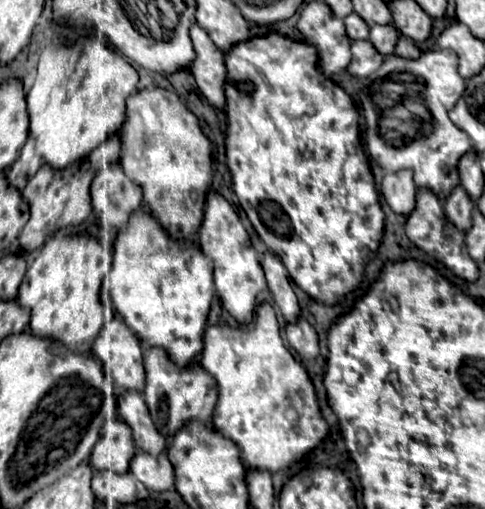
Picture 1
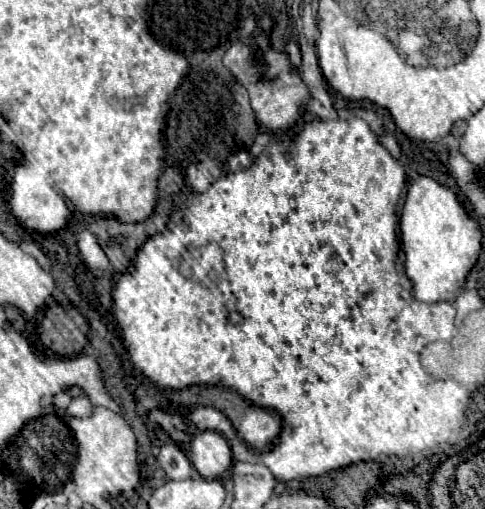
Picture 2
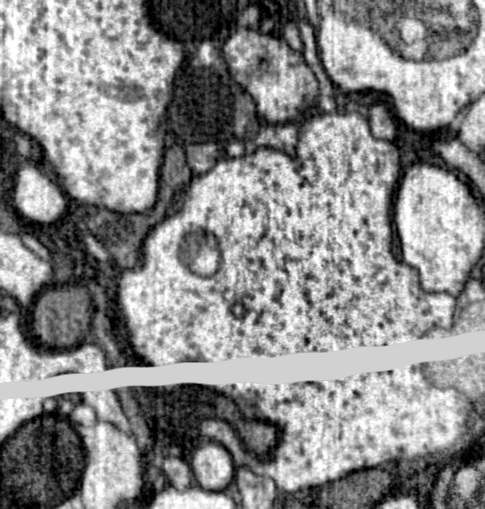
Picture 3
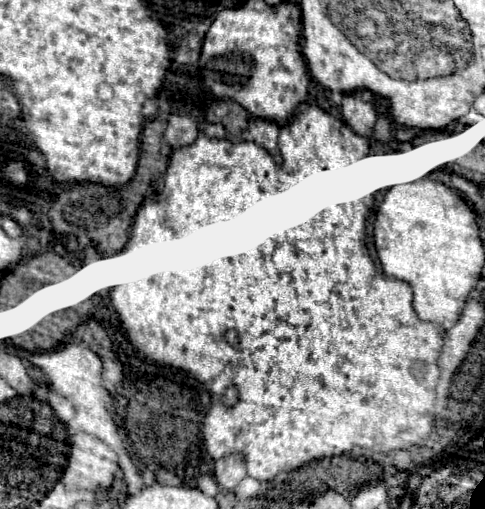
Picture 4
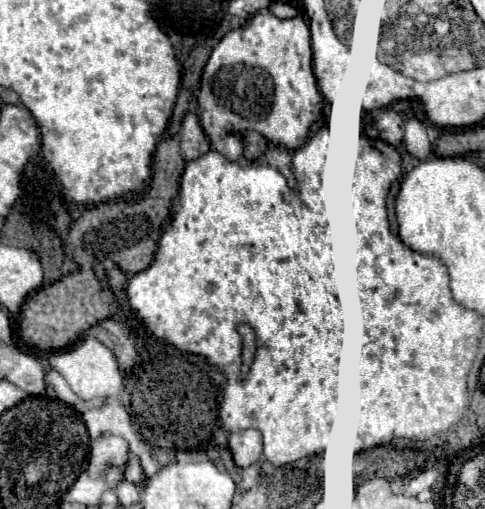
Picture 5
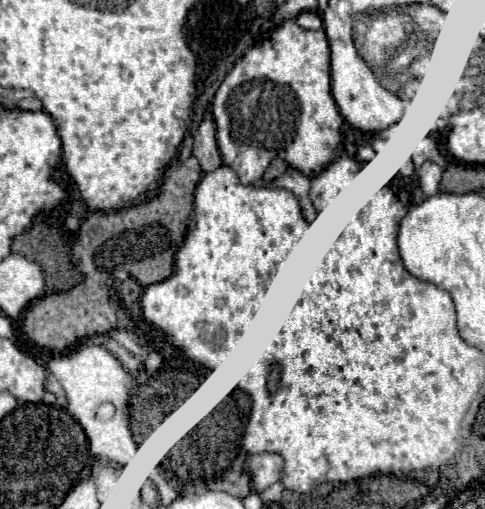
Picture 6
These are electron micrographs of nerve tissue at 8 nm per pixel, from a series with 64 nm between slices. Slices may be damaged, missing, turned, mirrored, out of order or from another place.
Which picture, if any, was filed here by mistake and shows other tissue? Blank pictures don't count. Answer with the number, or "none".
1

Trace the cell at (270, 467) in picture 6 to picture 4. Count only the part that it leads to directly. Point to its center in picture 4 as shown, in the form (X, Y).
(231, 473)

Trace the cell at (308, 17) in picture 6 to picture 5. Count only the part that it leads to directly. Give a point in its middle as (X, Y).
(283, 11)

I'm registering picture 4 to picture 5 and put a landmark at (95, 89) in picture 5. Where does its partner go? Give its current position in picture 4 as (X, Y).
(84, 61)

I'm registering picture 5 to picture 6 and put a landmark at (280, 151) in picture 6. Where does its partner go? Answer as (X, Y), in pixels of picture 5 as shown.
(263, 131)

